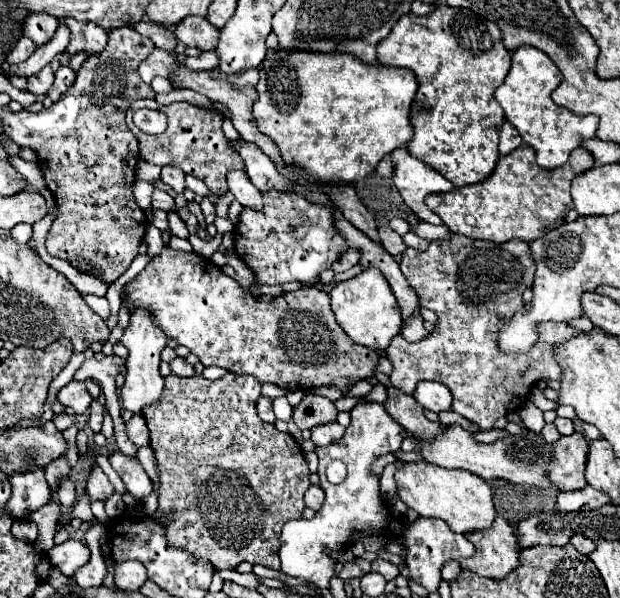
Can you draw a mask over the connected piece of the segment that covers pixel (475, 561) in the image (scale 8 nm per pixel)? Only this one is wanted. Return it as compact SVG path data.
M501 514L495 516L491 528L469 532L465 538L475 546L475 554L471 558L461 558L461 568L487 578L503 578L519 562L517 538Z

